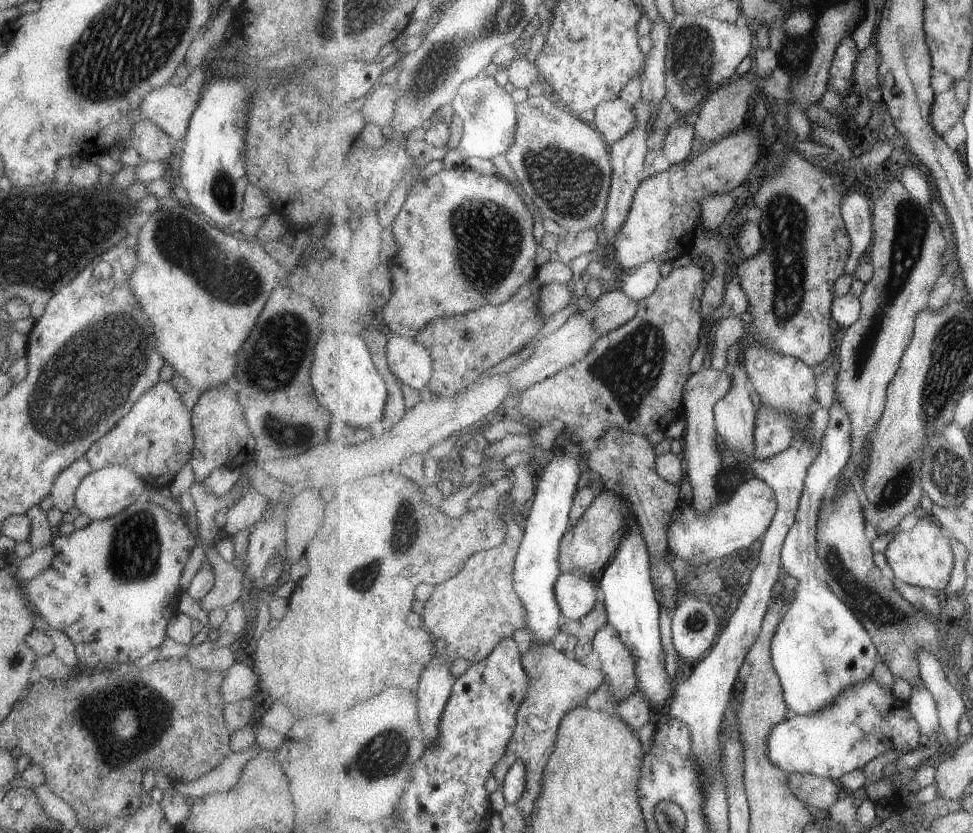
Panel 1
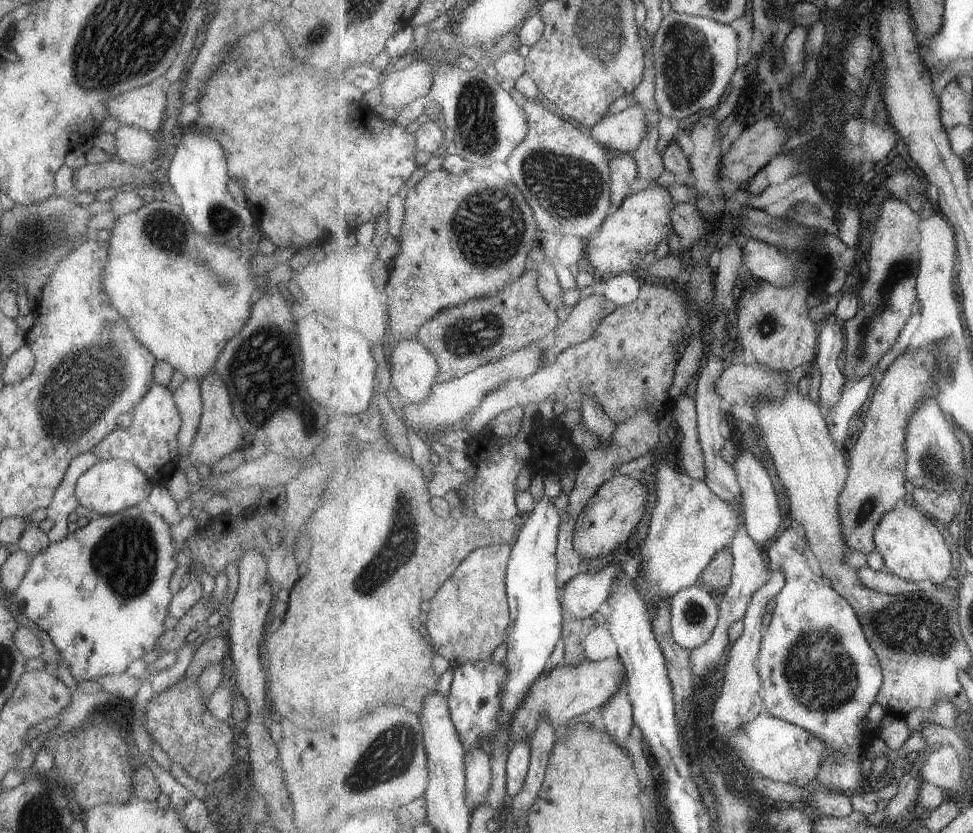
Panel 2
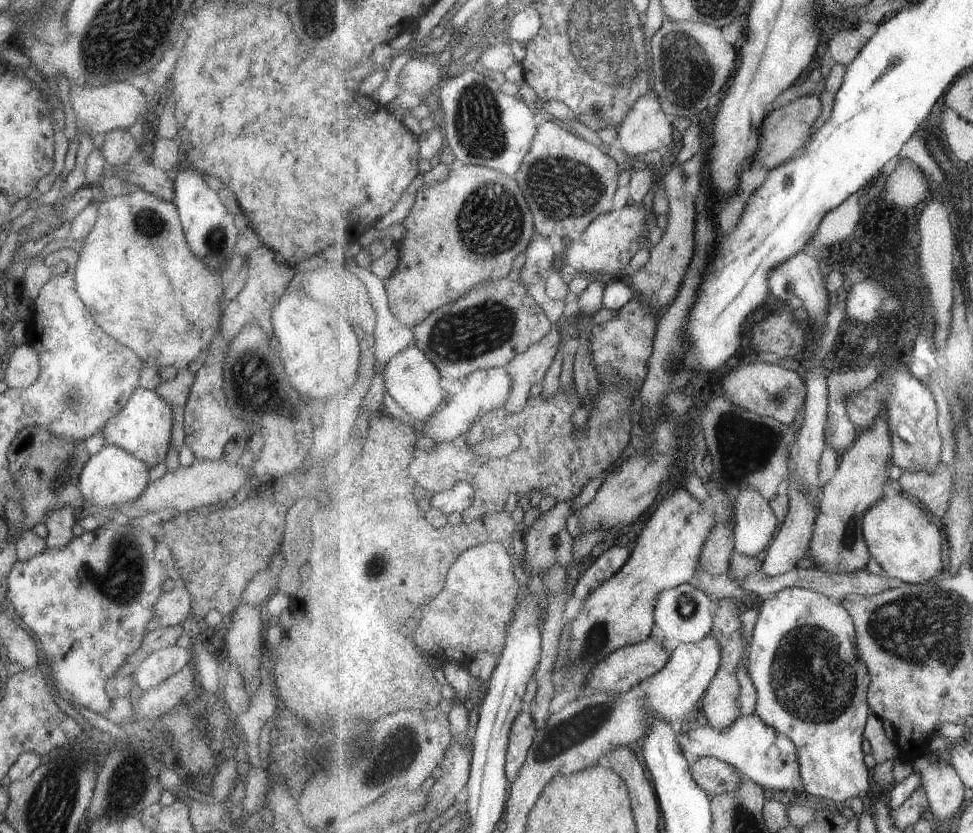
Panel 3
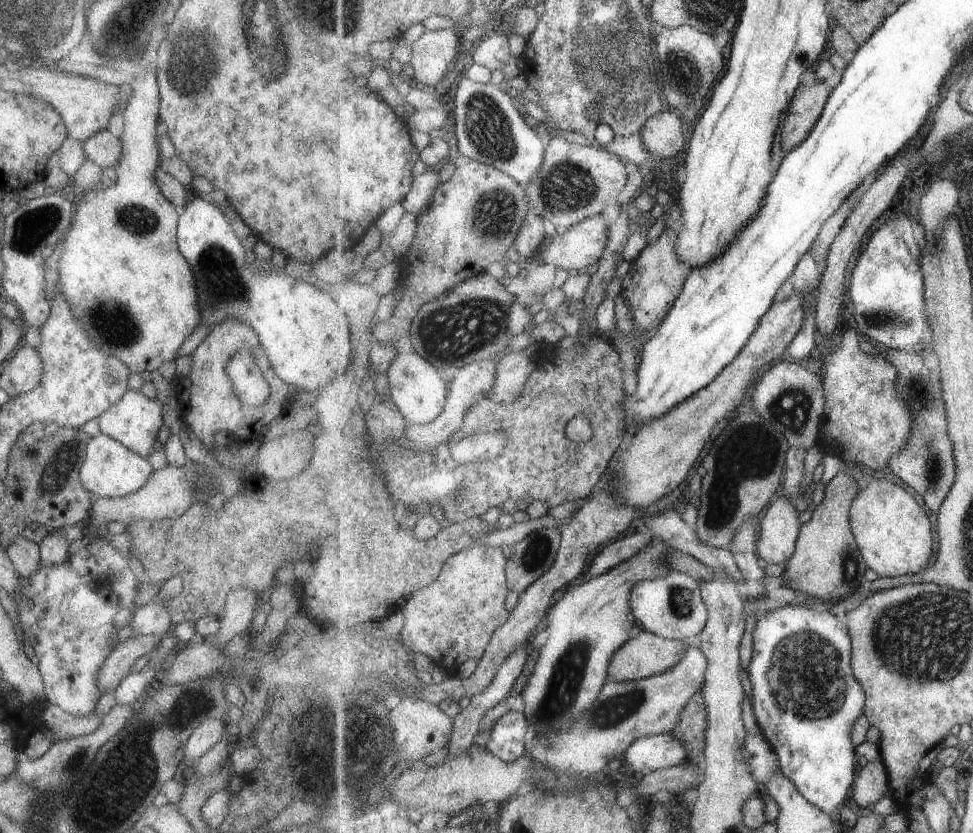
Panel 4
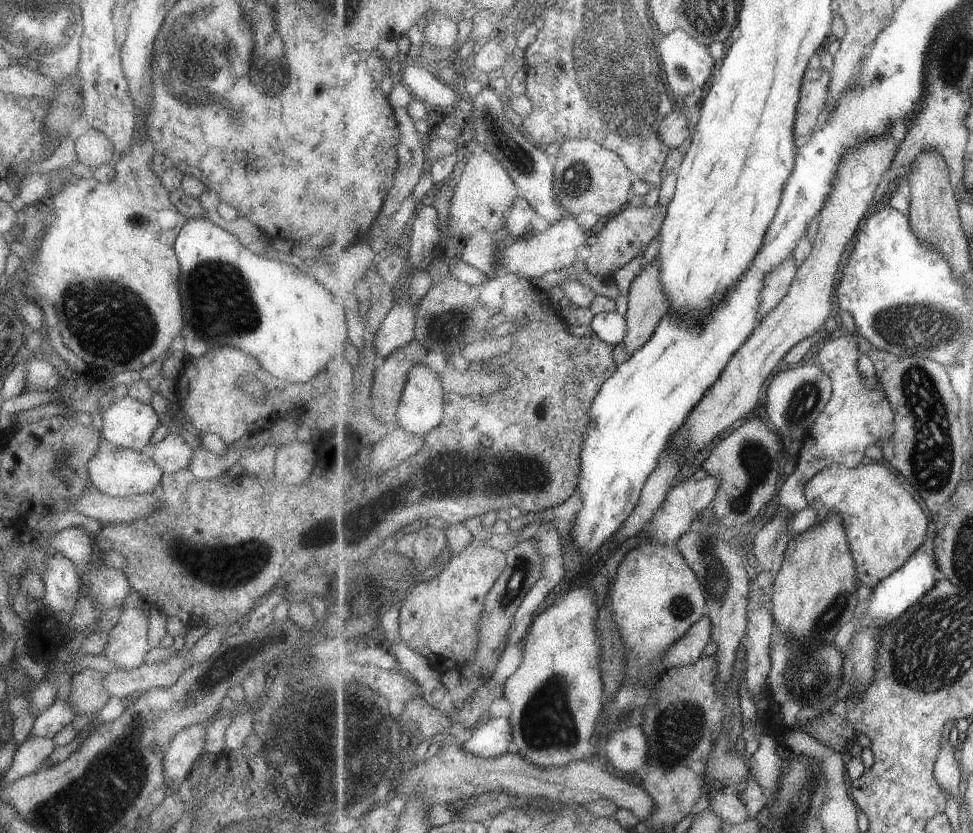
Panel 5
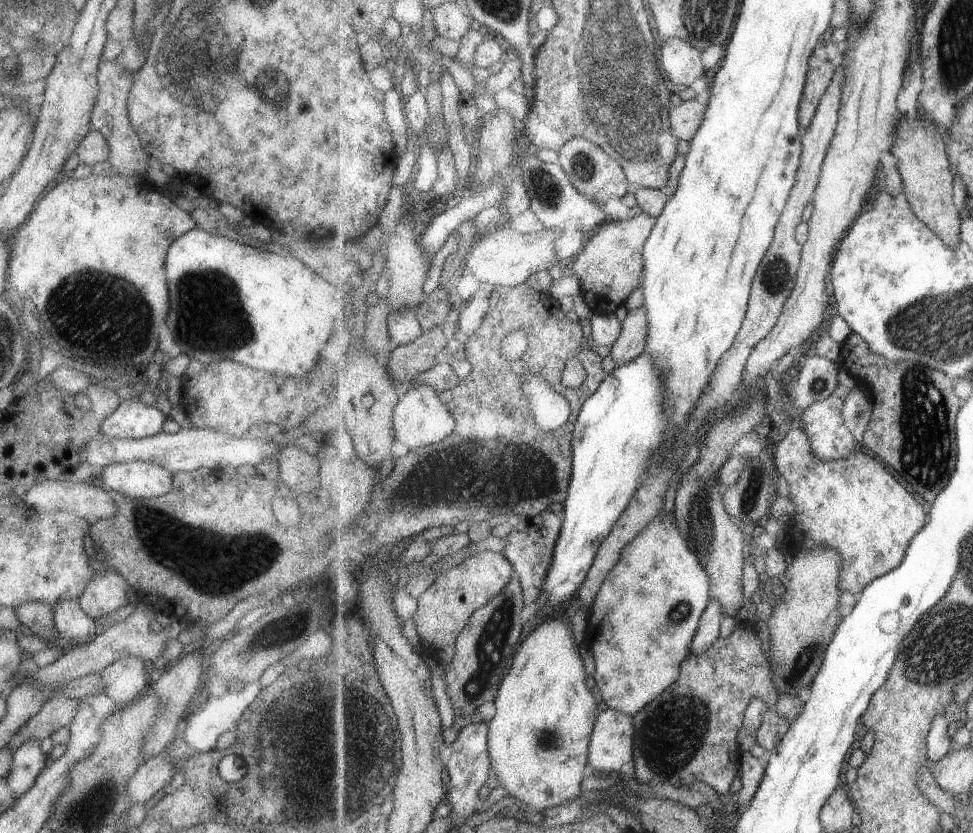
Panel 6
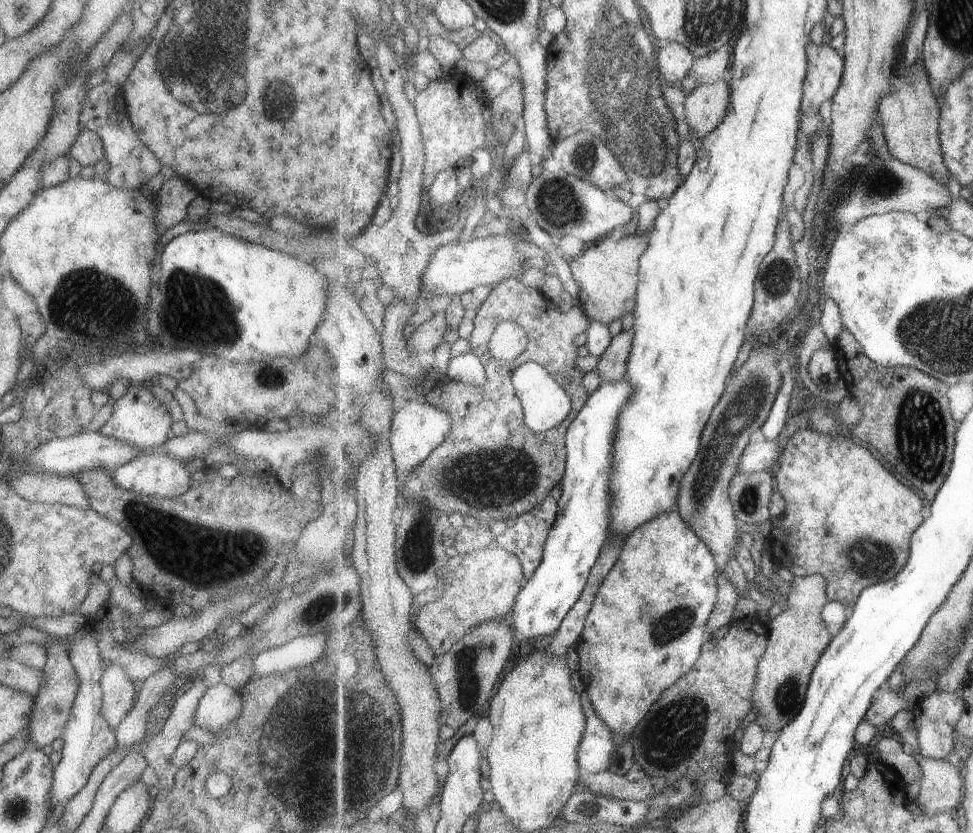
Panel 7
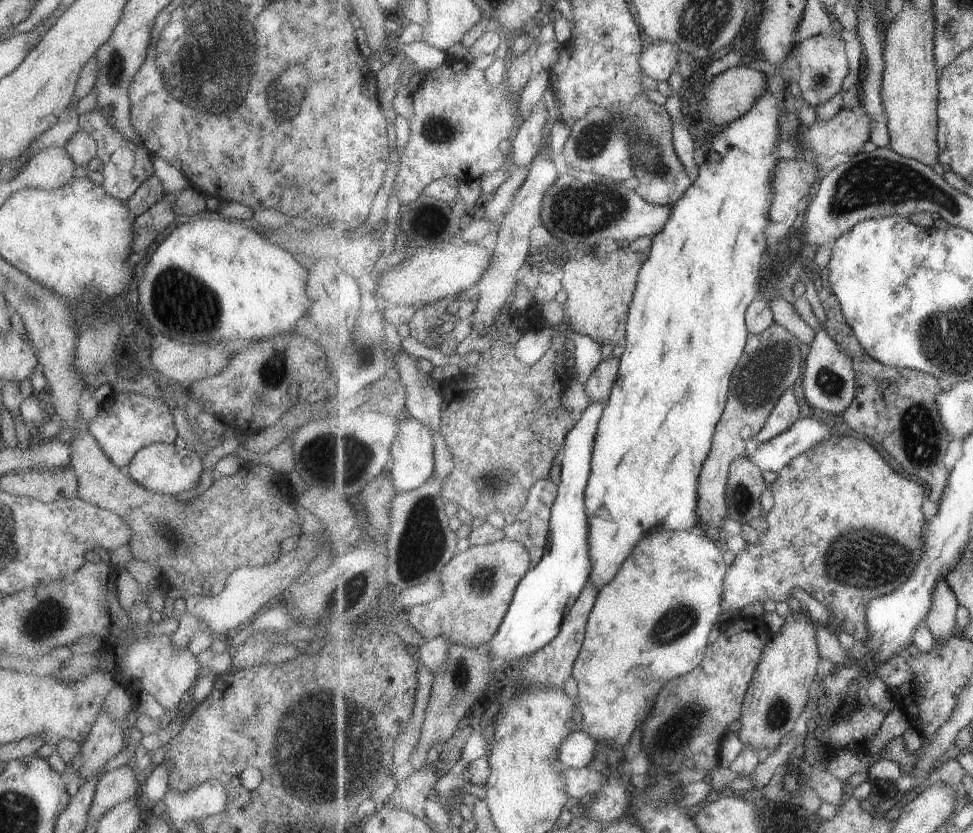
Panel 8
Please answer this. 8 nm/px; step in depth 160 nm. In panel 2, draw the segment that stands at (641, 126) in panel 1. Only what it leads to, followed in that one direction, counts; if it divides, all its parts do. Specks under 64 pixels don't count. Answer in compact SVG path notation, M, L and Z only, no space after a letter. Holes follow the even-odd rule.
M614 153L611 159L613 206L622 206L631 192L631 184L639 177L637 162L631 153Z

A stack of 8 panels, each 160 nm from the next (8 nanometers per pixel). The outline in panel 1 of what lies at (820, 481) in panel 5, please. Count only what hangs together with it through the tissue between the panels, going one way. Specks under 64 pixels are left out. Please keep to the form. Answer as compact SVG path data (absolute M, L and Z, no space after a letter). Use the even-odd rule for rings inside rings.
M931 518L917 520L910 530L895 532L884 554L895 577L903 583L942 593L951 580L953 562L955 562L953 548L951 548L949 538L945 538L943 530L937 526L937 523L933 524Z

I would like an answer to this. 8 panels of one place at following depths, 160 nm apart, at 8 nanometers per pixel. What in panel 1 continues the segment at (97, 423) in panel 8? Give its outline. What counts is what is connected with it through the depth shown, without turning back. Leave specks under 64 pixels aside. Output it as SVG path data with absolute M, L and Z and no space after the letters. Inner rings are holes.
M158 381L135 400L129 412L111 430L89 445L84 457L92 471L119 465L134 472L147 488L160 490L169 486L175 474L190 459L193 449L190 412L169 382Z

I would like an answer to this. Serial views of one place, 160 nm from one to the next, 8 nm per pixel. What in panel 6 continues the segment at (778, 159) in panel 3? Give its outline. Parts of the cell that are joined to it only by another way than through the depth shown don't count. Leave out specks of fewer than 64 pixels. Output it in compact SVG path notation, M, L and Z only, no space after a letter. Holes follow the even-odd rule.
M811 55L810 71L807 75L806 87L800 104L800 123L803 131L813 123L818 106L822 102L825 91L830 87L834 79L836 61L819 60L817 56Z

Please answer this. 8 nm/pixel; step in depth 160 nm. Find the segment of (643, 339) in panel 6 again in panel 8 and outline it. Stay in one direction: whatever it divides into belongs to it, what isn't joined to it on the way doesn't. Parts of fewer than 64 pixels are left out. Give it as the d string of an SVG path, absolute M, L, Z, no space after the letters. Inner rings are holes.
M608 356L586 380L585 390L589 396L589 403L607 403L612 395L612 388L620 371L620 358Z

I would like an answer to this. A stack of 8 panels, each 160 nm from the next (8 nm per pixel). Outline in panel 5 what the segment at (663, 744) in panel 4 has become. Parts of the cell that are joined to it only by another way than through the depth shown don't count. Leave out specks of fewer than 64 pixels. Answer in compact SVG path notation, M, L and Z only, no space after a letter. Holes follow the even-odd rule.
M641 726L616 729L608 738L603 753L607 765L623 772L634 772L635 768L648 763L648 740Z

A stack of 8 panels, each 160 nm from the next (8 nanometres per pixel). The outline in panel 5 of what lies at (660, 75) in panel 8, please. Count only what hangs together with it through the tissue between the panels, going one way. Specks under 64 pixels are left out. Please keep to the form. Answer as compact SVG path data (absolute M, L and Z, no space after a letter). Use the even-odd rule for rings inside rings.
M676 28L661 39L660 55L664 62L665 78L677 100L687 94L698 94L703 91L702 86L707 84L715 68L715 59L710 48L711 46L704 45L698 38L693 38L682 28Z

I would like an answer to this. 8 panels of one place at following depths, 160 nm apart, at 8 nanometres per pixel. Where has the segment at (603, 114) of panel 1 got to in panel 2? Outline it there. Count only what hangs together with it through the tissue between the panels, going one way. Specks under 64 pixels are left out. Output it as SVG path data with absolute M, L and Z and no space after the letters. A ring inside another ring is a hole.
M636 103L618 114L607 114L599 124L587 131L598 144L615 153L634 154L649 132L645 112L643 104Z

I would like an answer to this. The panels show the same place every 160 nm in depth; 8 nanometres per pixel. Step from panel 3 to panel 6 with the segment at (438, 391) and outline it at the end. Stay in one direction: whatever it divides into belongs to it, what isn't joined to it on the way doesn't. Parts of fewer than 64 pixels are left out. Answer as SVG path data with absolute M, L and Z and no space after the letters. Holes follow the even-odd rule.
M415 384L407 392L407 396L395 408L394 429L396 440L409 451L420 449L445 440L454 432L456 420L448 406L441 400L439 392L433 390L431 386Z

